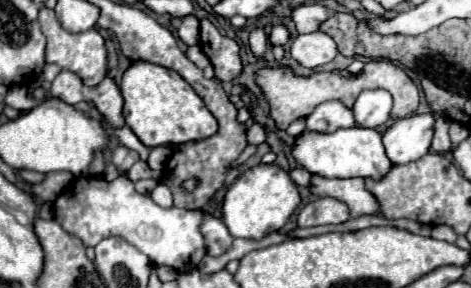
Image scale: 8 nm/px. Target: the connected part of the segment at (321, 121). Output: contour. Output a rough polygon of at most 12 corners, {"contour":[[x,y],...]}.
{"contour":[[333,100],[307,116],[307,128],[335,132],[357,126],[349,106]]}

